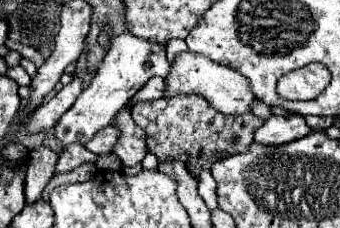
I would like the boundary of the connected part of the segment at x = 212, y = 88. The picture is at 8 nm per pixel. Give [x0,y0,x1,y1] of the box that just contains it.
[163,52,255,116]

